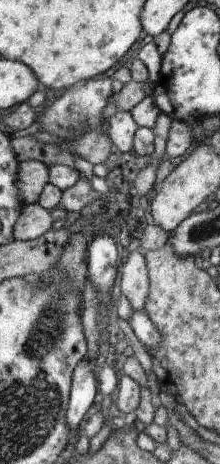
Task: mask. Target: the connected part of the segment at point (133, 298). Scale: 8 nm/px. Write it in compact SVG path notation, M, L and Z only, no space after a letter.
M141 250L130 252L121 269L121 292L131 303L133 310L144 310L150 287L145 253Z

